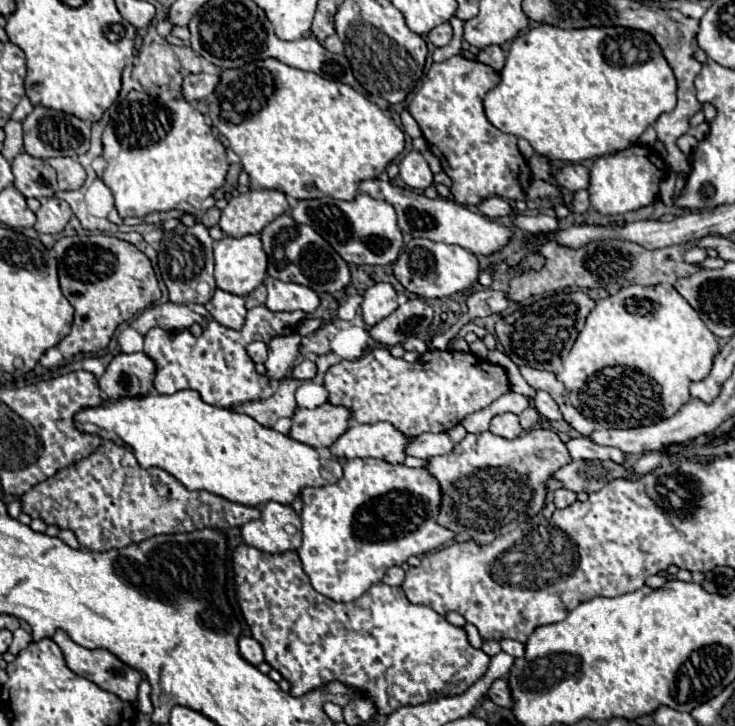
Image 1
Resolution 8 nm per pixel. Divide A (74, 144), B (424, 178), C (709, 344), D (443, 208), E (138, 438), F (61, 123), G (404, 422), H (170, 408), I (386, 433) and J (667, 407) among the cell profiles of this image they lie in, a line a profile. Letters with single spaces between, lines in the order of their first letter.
A F
B
C J
D
E H
G
I

